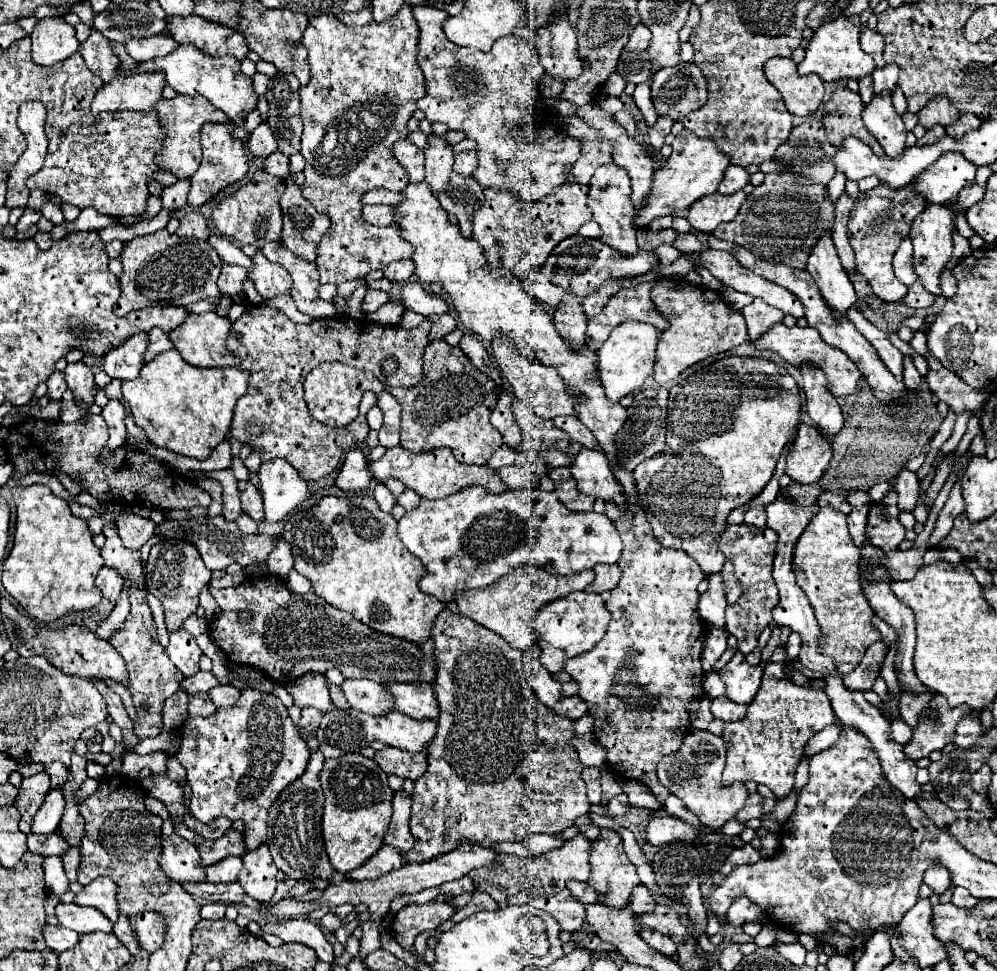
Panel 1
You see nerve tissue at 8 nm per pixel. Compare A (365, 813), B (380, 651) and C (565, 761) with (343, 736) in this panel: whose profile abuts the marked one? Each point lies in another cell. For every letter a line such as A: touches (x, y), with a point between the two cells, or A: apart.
A: touches (341, 755)
B: apart
C: touches (433, 733)

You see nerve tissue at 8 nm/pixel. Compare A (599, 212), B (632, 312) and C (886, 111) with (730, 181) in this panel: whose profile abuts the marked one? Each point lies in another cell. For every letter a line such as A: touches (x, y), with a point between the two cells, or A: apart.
A: apart
B: apart
C: apart

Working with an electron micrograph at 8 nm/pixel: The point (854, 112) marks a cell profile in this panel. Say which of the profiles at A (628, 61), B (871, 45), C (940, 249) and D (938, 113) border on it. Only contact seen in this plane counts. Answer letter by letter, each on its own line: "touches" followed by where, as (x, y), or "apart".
A: apart
B: apart
C: apart
D: apart

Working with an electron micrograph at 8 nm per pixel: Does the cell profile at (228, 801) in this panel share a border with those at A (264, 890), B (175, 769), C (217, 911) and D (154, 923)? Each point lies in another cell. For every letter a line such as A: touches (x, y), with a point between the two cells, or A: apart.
A: touches (256, 847)
B: touches (181, 766)
C: apart
D: apart

